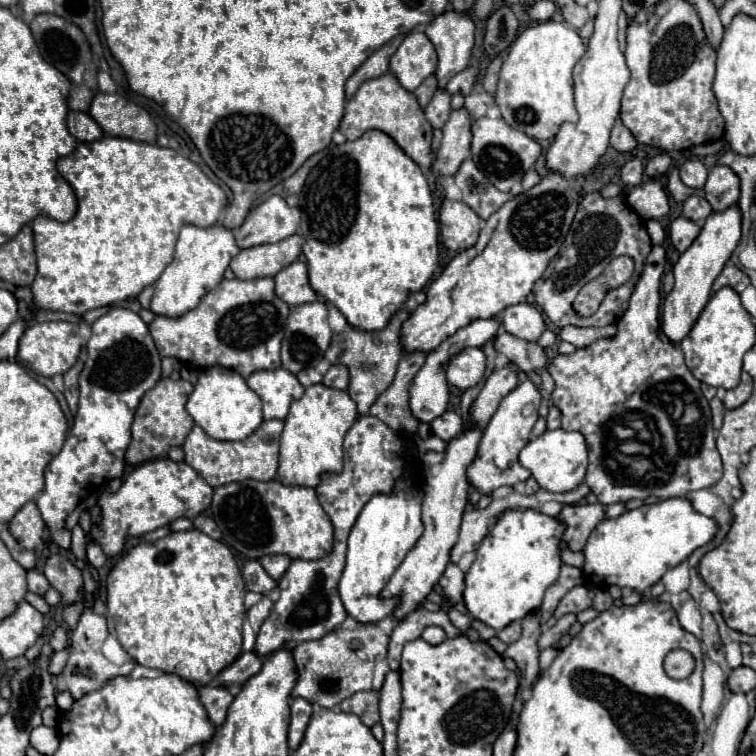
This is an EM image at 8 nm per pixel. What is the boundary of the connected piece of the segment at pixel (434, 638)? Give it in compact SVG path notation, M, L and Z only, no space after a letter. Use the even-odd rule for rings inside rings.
M435 625L427 627L421 637L423 637L427 643L431 643L431 645L437 645L437 643L441 643L441 641L447 639L447 637L445 637L445 631L443 631L441 627L435 627Z

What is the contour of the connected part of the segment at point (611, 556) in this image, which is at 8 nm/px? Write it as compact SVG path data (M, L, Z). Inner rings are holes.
M683 497L643 505L639 509L625 511L617 519L605 519L593 529L583 549L583 573L599 587L617 585L643 593L655 585L665 571L673 569L697 547L711 541L715 531L717 523L711 517L701 517L701 513L693 511L689 501Z

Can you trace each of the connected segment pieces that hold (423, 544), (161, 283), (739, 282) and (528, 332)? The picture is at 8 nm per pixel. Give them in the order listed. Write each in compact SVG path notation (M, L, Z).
M465 429L459 437L455 437L443 453L427 451L421 457L421 475L423 475L423 511L421 511L421 521L423 521L423 535L409 551L405 561L399 565L387 587L383 589L383 597L401 597L401 605L395 609L395 615L401 619L409 609L415 609L421 605L421 601L429 595L433 585L439 581L441 573L445 571L449 563L449 551L457 543L459 535L459 525L461 525L461 515L467 505L467 489L469 481L465 477L465 469L469 463L475 459L477 445L481 441L481 431L479 429Z
M183 225L175 245L173 261L167 265L167 269L155 283L151 311L155 315L177 317L197 307L201 297L223 279L223 271L239 251L241 249L235 245L233 231L227 229L225 225L211 225L209 229L197 225Z
M727 265L721 273L719 273L719 277L715 279L715 283L713 283L713 291L719 291L721 287L731 287L731 289L735 289L737 293L743 293L747 287L749 287L749 277L739 269L739 267L735 267L735 265Z
M517 303L507 307L503 311L503 327L511 335L525 341L537 341L539 335L545 331L541 313L529 303Z

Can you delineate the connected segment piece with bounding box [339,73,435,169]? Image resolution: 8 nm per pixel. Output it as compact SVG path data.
M385 73L381 77L365 81L345 105L345 115L341 119L339 131L349 141L353 141L369 129L379 129L379 131L387 133L389 137L393 137L397 141L397 145L421 167L427 167L427 169L433 167L433 161L435 161L435 153L431 149L433 127L425 119L425 113L417 101L417 97L411 91L403 89L393 73Z

